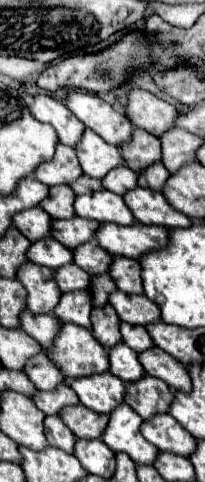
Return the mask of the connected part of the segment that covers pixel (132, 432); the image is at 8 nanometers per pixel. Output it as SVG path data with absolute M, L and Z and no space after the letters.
M121 405L109 415L103 441L115 453L127 453L137 465L153 465L159 449L141 435L141 423L143 419L129 405Z

